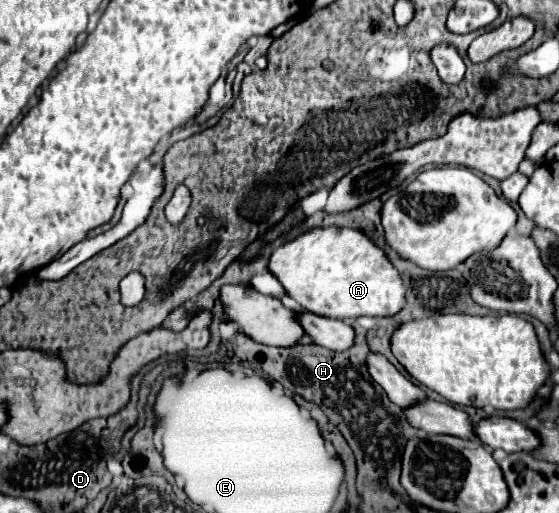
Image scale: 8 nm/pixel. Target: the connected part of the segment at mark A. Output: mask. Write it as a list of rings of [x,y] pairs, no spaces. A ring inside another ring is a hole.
[[[310,229],[274,247],[268,269],[302,309],[316,315],[332,319],[356,319],[362,315],[388,317],[404,307],[404,283],[400,283],[400,275],[388,263],[382,249],[356,229]]]

